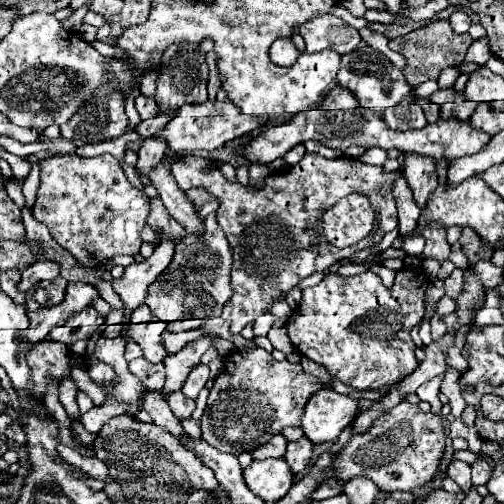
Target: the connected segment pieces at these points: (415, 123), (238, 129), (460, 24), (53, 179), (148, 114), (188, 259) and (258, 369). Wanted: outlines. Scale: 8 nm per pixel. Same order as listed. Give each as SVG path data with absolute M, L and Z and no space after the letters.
M402 102L384 110L382 118L392 130L420 130L428 124L422 108L414 102Z
M204 102L204 104L190 104L190 106L182 106L180 110L176 110L176 116L166 124L166 128L162 132L158 132L160 138L166 140L168 148L174 154L196 154L196 152L212 152L222 148L224 144L252 132L258 128L258 124L266 124L264 118L254 118L254 116L246 116L242 112L236 110L236 106L232 102Z
M456 10L456 12L450 16L450 24L452 24L454 32L458 32L458 34L468 32L470 22L472 22L472 20L470 20L470 16L468 16L464 10Z
M60 154L40 160L40 186L32 214L38 222L46 224L54 240L84 266L100 266L116 254L136 256L142 246L140 232L146 224L148 212L150 198L126 180L120 162L112 154L102 154L94 158L82 158L78 154Z
M142 94L136 98L136 110L138 110L138 114L140 114L142 120L158 116L158 106L156 106L154 98L146 98Z
M210 214L204 220L204 234L188 234L180 240L168 270L164 270L164 274L160 274L160 278L156 278L156 282L148 288L146 304L162 322L180 320L180 312L190 312L190 318L184 320L220 316L224 304L232 296L230 266L232 254L228 240L216 222L216 216Z
M262 348L254 350L234 350L224 358L224 370L214 380L214 386L210 388L210 396L204 408L204 414L200 418L202 438L214 446L220 452L228 452L234 456L240 456L242 452L252 452L256 446L262 446L268 442L268 438L280 434L286 426L300 426L300 418L304 416L304 406L308 404L308 398L312 392L320 390L322 382L316 376L310 376L302 370L300 364L288 362L288 360L274 360L272 354L268 354Z

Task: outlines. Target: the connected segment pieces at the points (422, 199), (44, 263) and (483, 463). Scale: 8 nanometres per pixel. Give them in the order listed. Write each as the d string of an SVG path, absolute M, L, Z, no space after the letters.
M406 154L404 158L404 174L408 178L408 184L414 192L414 202L422 210L428 204L428 198L432 190L438 186L438 174L436 174L436 160L416 154Z
M38 260L34 266L28 266L22 272L22 280L18 284L18 288L22 292L26 292L30 286L34 286L36 282L42 282L46 278L58 278L60 276L60 264L52 262L52 260Z
M485 459L471 465L471 481L473 486L486 485L492 475L492 467Z

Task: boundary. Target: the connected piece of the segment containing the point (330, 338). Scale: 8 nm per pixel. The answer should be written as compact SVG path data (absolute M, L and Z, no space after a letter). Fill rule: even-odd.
M420 268L398 270L392 288L386 288L380 276L372 270L350 278L344 278L340 274L326 274L320 284L302 290L302 302L298 306L298 312L294 312L286 324L288 336L296 348L306 348L306 358L322 364L330 372L330 376L336 376L346 386L352 386L356 390L375 390L386 384L396 384L404 376L414 372L418 366L414 354L416 344L410 336L410 330L418 324L418 320L424 314L426 286L428 278ZM378 306L384 308L384 314L376 314Z

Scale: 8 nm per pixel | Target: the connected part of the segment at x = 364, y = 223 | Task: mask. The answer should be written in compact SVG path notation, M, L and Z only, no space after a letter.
M352 194L336 202L324 214L324 234L326 238L342 248L356 244L362 236L374 228L374 210L366 196Z

